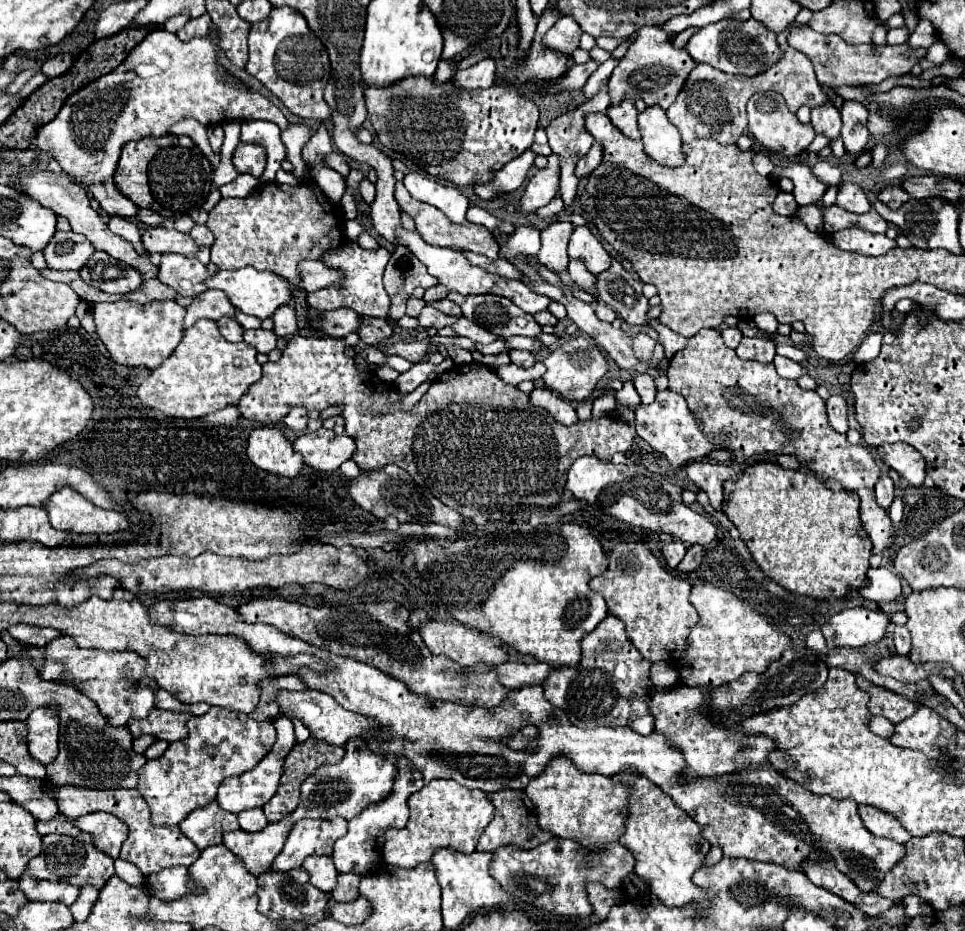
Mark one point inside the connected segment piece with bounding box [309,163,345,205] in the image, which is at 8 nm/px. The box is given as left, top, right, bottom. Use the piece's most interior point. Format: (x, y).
(330, 182)

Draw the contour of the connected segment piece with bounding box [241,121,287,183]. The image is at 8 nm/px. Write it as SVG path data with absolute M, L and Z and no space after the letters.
M243 121L241 141L259 143L267 151L267 167L261 175L261 183L273 183L275 173L279 171L281 161L287 155L287 149L281 141L281 129L271 121Z

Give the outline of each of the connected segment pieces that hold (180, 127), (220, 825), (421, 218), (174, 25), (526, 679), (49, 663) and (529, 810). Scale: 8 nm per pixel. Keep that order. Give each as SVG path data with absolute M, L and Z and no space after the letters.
M181 119L179 123L175 123L175 125L171 125L171 129L169 129L169 133L173 133L173 135L187 135L187 137L191 137L197 145L199 145L199 149L203 149L203 153L209 157L209 161L213 163L213 167L217 167L219 165L219 155L215 155L213 151L211 151L211 145L209 145L209 141L207 141L207 133L205 133L205 127L197 121L197 119Z
M217 801L203 809L195 809L181 823L179 829L185 837L189 837L201 851L211 845L219 845L223 841L223 833L239 829L237 815L223 811Z
M397 183L395 197L397 197L399 207L401 207L403 211L407 211L407 213L413 217L417 231L421 233L421 237L423 237L427 243L437 245L437 247L451 247L451 249L459 249L459 251L473 251L473 253L485 255L485 257L489 257L489 259L497 259L497 257L499 257L499 243L497 243L497 239L493 237L493 233L489 233L483 225L473 225L473 223L457 225L457 223L451 223L449 217L447 217L445 213L439 213L439 209L435 209L433 205L415 201L415 199L409 195L409 191L405 189L403 183Z
M181 13L181 15L173 15L171 19L167 19L167 21L165 21L163 29L171 31L171 33L177 33L177 29L179 29L179 27L183 27L189 19L191 19L191 17L189 17L189 15L185 15L185 13Z
M509 661L503 665L497 665L497 675L499 675L499 683L509 687L509 689L517 689L523 685L541 685L547 679L547 673L551 671L551 667L547 663L517 663L517 661Z
M59 635L43 647L45 663L39 671L43 681L69 681L77 689L93 699L99 711L111 721L111 725L127 725L131 717L145 719L155 707L157 683L145 675L143 657L135 651L103 651L103 649L79 649L67 635Z
M499 791L499 793L491 793L487 795L487 799L493 803L495 807L495 817L493 821L485 827L485 831L479 837L477 843L477 851L495 851L501 845L519 845L521 849L533 849L549 839L553 839L551 833L543 831L537 823L537 813L535 813L535 805L531 803L531 799L525 795L525 791Z

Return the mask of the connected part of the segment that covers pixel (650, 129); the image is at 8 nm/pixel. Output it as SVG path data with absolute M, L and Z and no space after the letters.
M659 105L647 107L637 115L643 151L659 161L661 165L675 167L683 163L683 151L681 151L681 137L675 125L667 119L665 111Z

